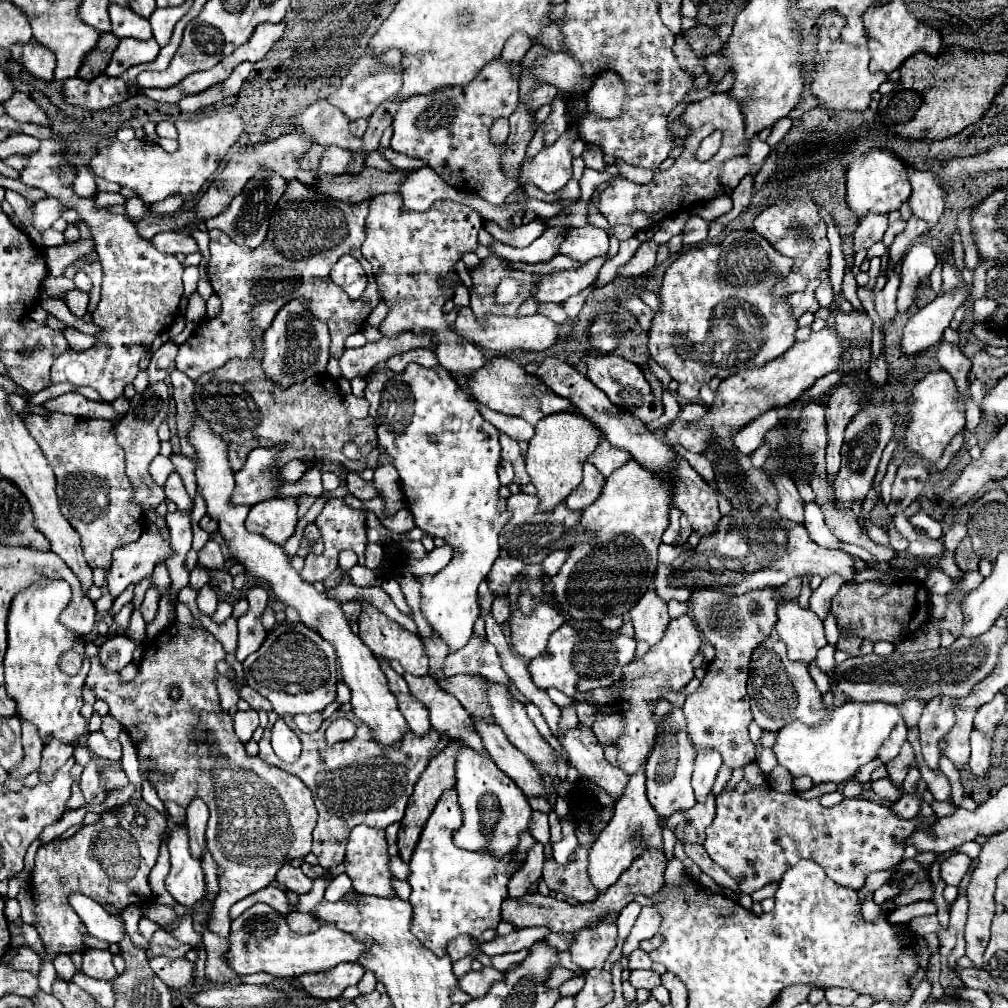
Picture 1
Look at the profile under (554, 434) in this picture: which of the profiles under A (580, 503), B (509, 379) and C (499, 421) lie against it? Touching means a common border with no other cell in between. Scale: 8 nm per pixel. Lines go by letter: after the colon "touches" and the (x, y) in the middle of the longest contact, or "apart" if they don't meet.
A: touches (578, 483)
B: touches (553, 413)
C: touches (533, 434)

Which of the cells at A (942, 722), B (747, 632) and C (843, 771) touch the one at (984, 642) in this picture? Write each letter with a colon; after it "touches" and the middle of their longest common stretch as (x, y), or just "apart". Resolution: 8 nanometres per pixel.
A: touches (938, 696)
B: apart
C: touches (873, 701)

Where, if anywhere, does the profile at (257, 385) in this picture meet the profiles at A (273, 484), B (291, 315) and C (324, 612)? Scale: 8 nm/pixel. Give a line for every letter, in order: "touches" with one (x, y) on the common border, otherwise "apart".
A: touches (262, 447)
B: touches (273, 382)
C: touches (220, 438)

